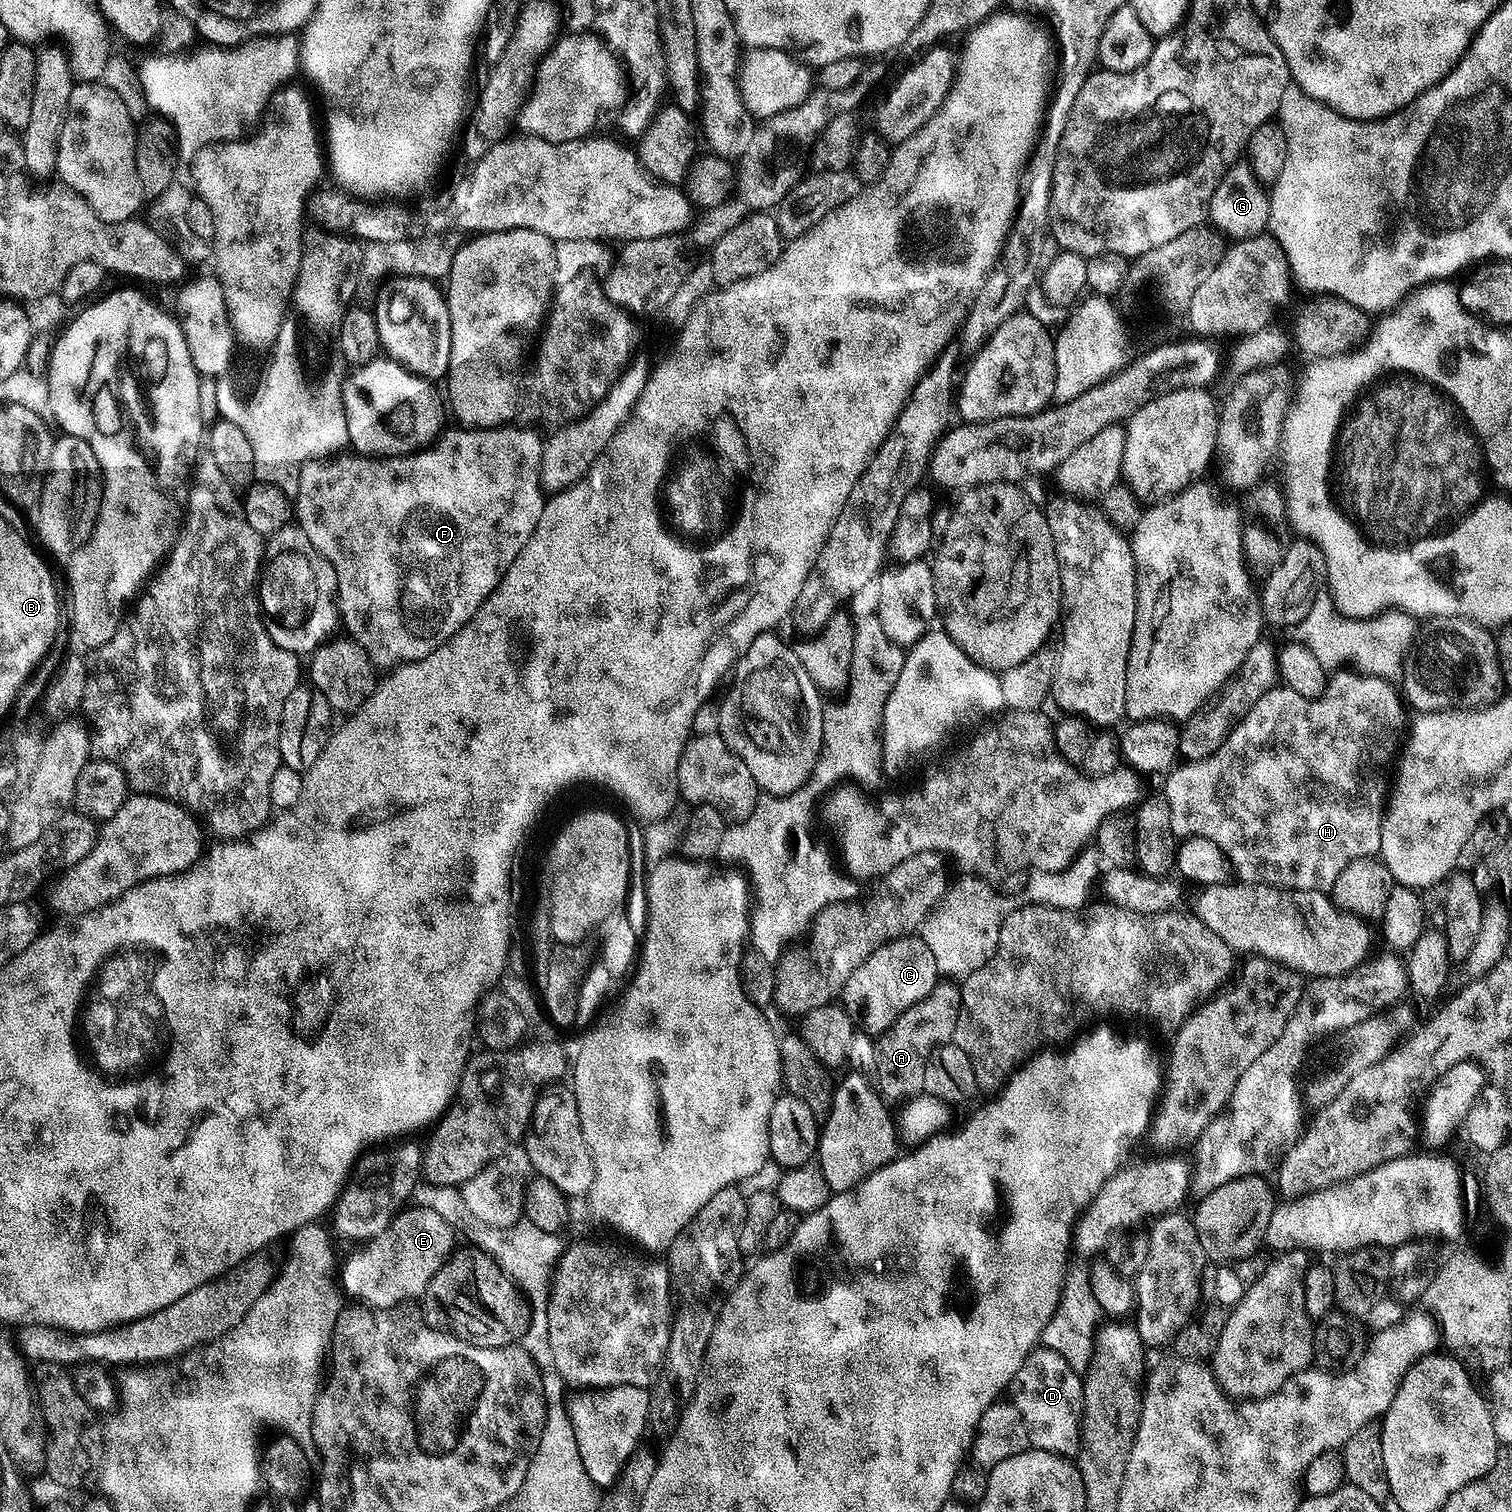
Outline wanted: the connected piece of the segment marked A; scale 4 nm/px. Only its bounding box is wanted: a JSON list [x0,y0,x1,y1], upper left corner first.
[874,982,960,1102]

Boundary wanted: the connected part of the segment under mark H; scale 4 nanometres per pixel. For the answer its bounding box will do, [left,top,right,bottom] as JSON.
[1162,670,1406,893]

